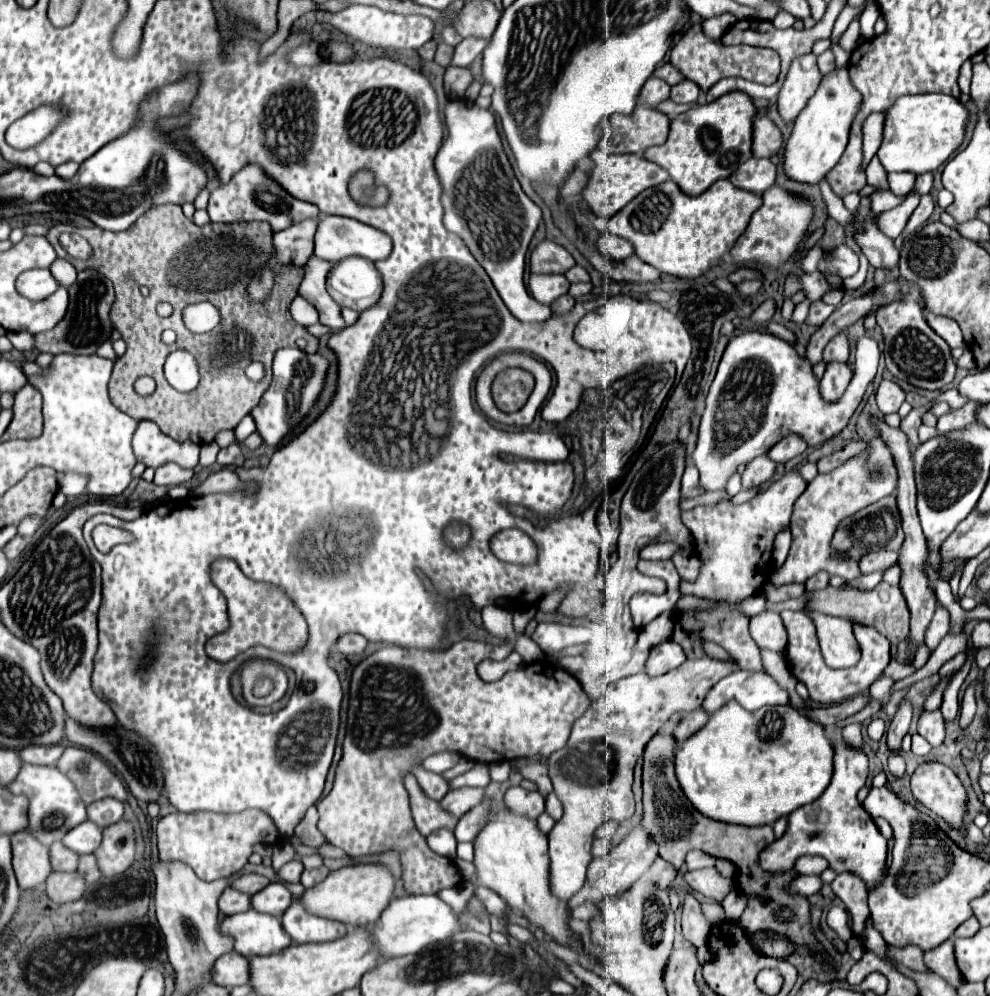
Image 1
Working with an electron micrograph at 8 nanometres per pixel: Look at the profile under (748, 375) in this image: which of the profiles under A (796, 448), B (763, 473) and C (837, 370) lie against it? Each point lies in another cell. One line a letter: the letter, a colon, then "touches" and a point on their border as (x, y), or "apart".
A: touches (788, 435)
B: touches (756, 457)
C: touches (837, 398)

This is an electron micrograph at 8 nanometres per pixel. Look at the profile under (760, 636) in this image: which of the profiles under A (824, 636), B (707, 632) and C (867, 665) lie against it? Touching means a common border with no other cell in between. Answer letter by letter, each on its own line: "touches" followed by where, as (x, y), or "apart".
A: apart
B: touches (750, 634)
C: touches (785, 631)

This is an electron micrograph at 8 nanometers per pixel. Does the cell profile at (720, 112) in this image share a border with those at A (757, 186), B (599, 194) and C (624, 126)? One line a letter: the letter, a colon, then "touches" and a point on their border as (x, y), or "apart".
A: touches (740, 165)
B: touches (657, 165)
C: touches (660, 143)

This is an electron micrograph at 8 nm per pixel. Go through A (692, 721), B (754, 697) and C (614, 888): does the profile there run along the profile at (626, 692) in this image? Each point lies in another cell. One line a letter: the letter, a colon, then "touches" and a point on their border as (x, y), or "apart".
A: touches (691, 710)
B: touches (716, 683)
C: touches (584, 883)

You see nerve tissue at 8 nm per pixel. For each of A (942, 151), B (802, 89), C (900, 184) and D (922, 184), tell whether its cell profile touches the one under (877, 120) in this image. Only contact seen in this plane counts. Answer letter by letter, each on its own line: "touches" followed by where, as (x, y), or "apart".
A: touches (883, 134)
B: apart
C: apart
D: apart

